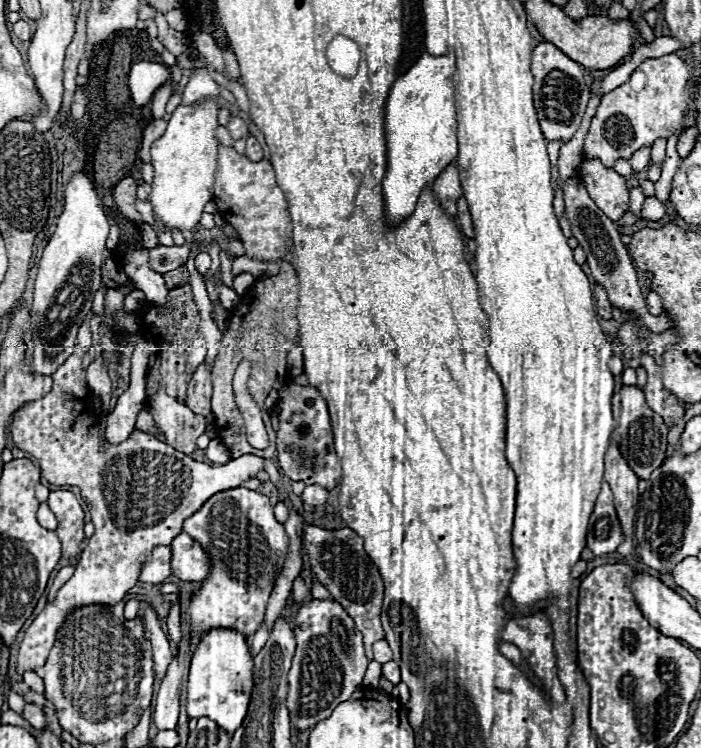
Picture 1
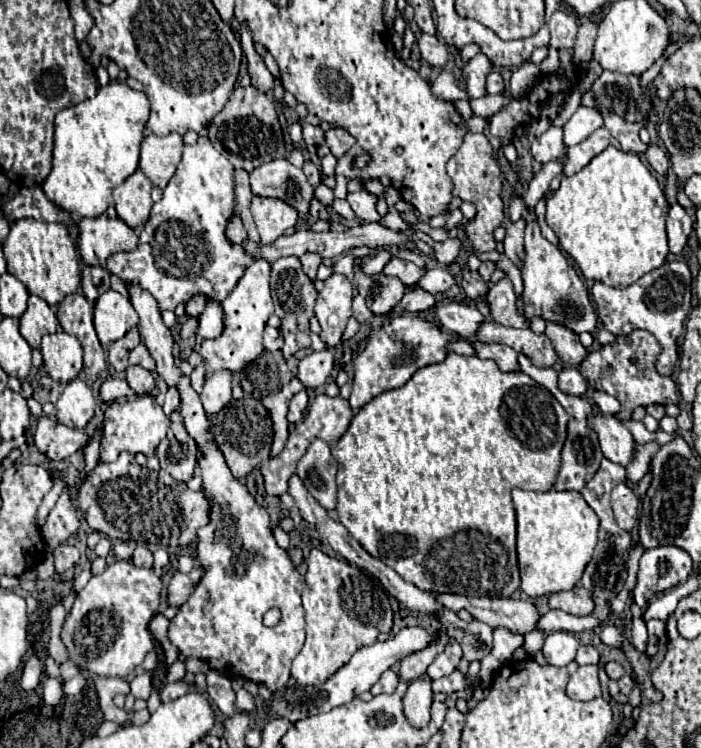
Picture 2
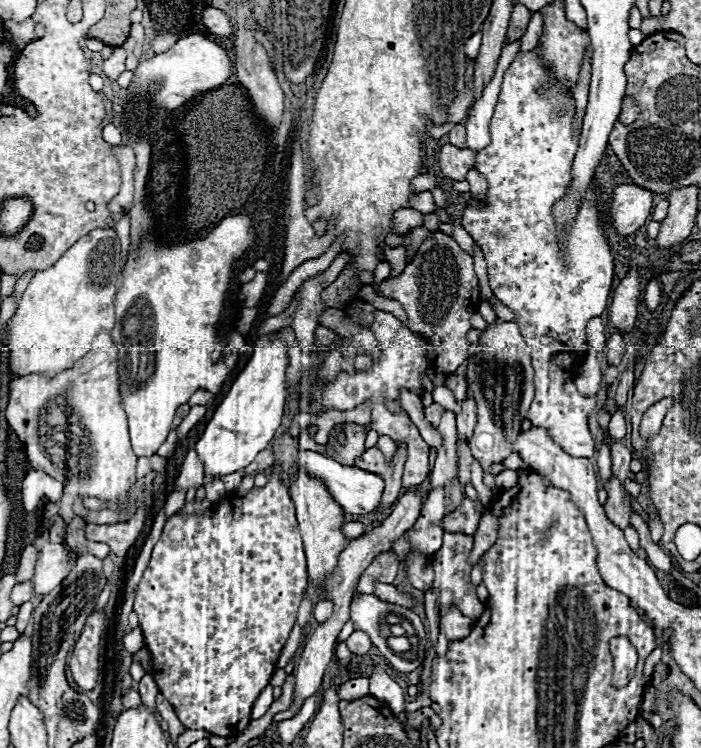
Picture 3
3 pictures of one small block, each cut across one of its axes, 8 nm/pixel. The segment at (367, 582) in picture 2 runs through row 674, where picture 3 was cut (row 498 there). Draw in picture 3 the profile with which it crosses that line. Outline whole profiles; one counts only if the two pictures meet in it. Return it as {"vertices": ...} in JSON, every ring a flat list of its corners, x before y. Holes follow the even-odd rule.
{"vertices":[[298,472,296,478,290,484,290,496,296,504,296,516,300,524,300,532,304,538,304,550,306,550,306,562,308,562,308,576,312,578,316,588,324,586,326,576,332,572,338,552,346,548,348,538,340,532,340,526,346,522,342,508,334,504,332,496,322,488,320,480,314,480,312,476,306,476,306,472]]}

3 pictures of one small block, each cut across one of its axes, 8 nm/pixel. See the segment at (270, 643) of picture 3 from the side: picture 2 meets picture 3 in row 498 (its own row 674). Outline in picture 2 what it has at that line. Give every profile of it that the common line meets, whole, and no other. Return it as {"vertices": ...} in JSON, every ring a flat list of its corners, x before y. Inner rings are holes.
{"vertices":[[128,286,128,292,130,292,132,306,140,316,138,330,140,330,142,342,146,344,152,358,156,360,158,376,162,376,168,386,178,388,178,392,180,392,180,414,184,418,184,426,186,426,188,434,198,444,198,452,200,452,198,468,200,468,200,476,202,476,202,490,210,500,210,522,198,530,198,538,196,538,196,544,198,544,196,546,196,560,204,568,204,576,198,582,198,586,194,588,194,592,190,594,190,598,178,608,176,616,170,620,168,638,170,638,172,646,178,648,178,660,182,660,182,662,186,662,186,658,198,658,198,660,206,662,212,670,216,670,228,678,246,678,256,684,264,684,270,692,278,692,278,690,286,688,286,684,290,680,290,664,298,656,298,652,302,650,302,644,304,644,304,608,302,608,302,600,300,600,302,576,296,570,294,562,290,560,288,550,284,550,276,544,266,508,256,502,256,498,250,494,246,484,242,484,240,480,236,480,230,474,230,468,226,466,226,460,222,458,222,452,218,450,218,444,214,442,212,422,202,408,200,396,192,388,190,378,184,376,182,370,174,362,174,356,172,356,174,340,172,340,170,330,162,322,158,304,154,302,152,294,142,290,140,286],[274,606,280,608,282,618,274,628,266,628,262,624,262,616]]}

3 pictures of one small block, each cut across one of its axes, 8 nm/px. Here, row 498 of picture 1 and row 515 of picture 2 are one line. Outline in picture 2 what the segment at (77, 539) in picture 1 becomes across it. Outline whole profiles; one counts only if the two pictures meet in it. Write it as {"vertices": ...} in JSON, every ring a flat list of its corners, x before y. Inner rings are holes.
{"vertices":[[64,488,56,506,48,514,44,526,42,526,42,536,46,540,46,550,52,552,58,544,66,542,70,536,76,536,80,528,80,520,76,516,76,508,70,500,70,488]]}

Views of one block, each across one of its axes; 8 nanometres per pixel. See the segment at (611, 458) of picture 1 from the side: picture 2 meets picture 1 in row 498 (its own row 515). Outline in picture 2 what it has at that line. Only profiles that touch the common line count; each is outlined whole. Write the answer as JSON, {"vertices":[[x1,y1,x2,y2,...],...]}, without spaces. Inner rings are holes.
{"vertices":[[620,482,612,490,612,510,614,510,614,518,616,518,620,528,630,532,636,526,636,522,638,522,638,504,640,504,640,500,636,498,634,490,626,482]]}

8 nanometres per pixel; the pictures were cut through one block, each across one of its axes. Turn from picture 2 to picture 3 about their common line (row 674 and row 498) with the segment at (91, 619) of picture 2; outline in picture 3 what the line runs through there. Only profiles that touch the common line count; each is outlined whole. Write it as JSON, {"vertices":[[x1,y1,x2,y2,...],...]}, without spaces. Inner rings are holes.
{"vertices":[[100,332,90,352,74,364,74,368,60,372,54,378,46,376,24,376,14,378,10,382,10,398,6,408,6,418,12,430,18,434,18,440,26,444,28,460,34,468,46,470,46,474,54,476,64,484,64,496,60,500,60,508,72,508,76,496,94,496,108,500,110,506,126,504,128,492,136,482,136,456,128,438,126,414,120,406,118,394,118,374,116,374,116,348,108,332]]}

